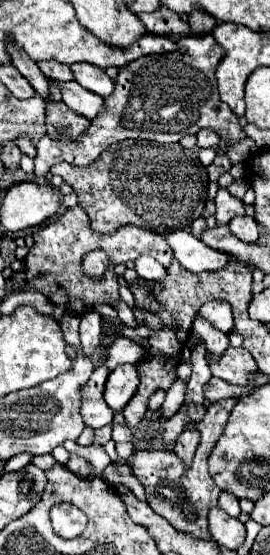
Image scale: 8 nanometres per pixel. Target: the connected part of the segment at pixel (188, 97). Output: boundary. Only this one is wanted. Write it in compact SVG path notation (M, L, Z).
M203 33L189 37L189 43L181 43L181 47L181 51L147 55L131 61L125 67L119 67L115 89L109 97L105 97L103 111L91 119L89 129L81 133L77 141L51 139L49 135L37 141L37 155L33 159L35 175L43 179L53 165L63 161L73 165L89 165L105 147L129 137L159 141L167 145L177 143L187 135L195 135L199 129L211 129L227 141L245 139L239 119L219 99L217 93L215 69L225 57L221 45L217 45L211 33Z

